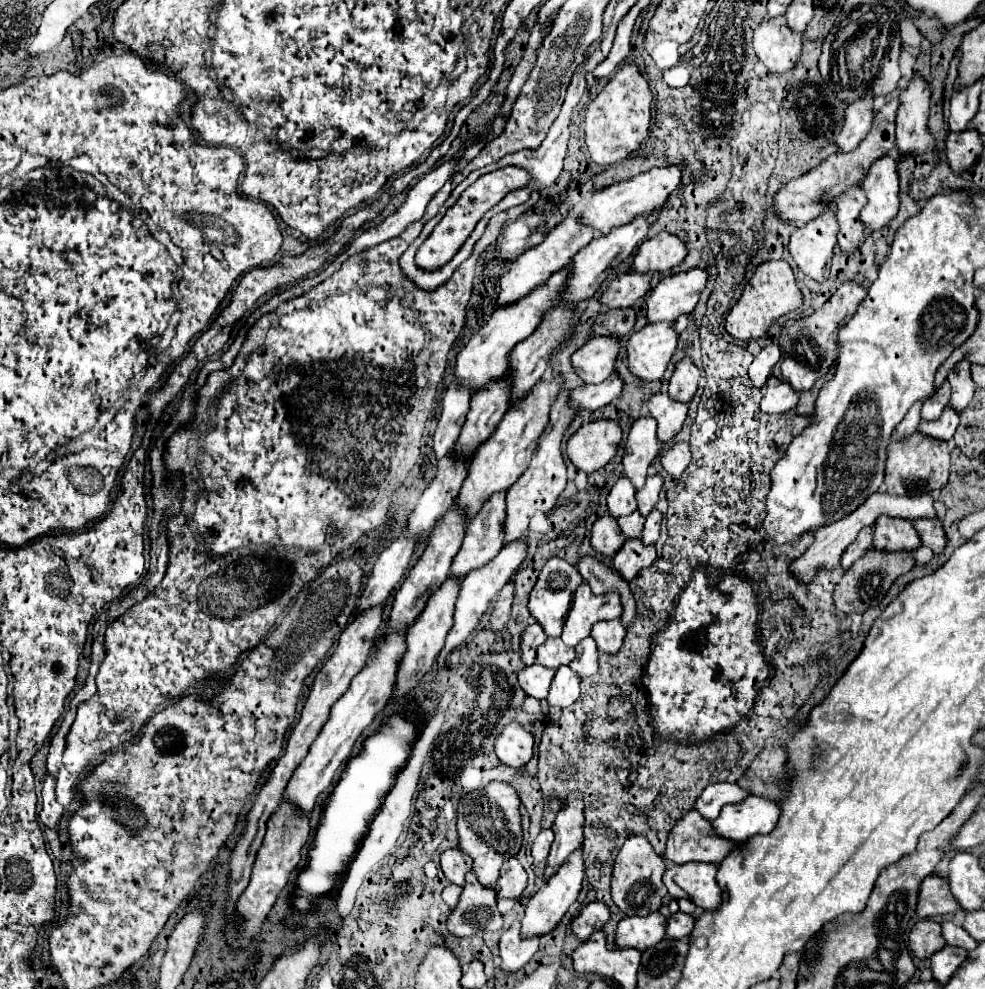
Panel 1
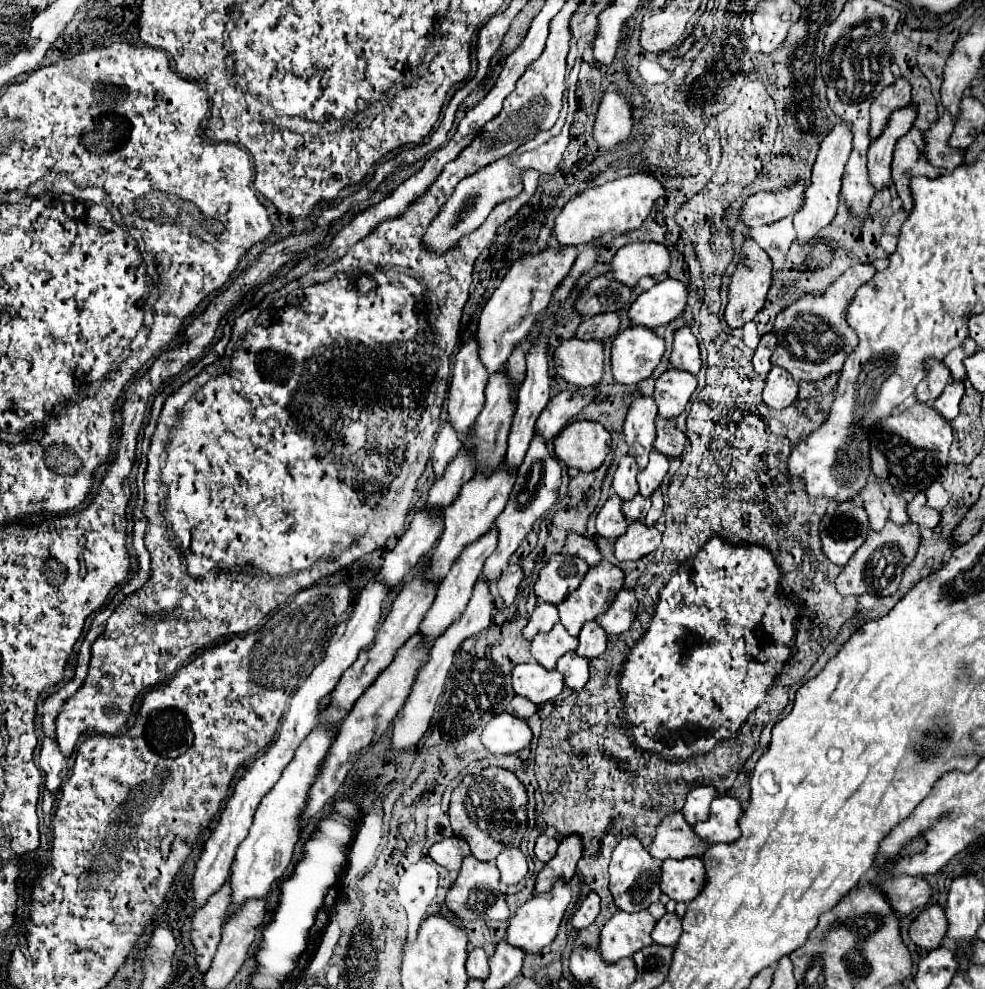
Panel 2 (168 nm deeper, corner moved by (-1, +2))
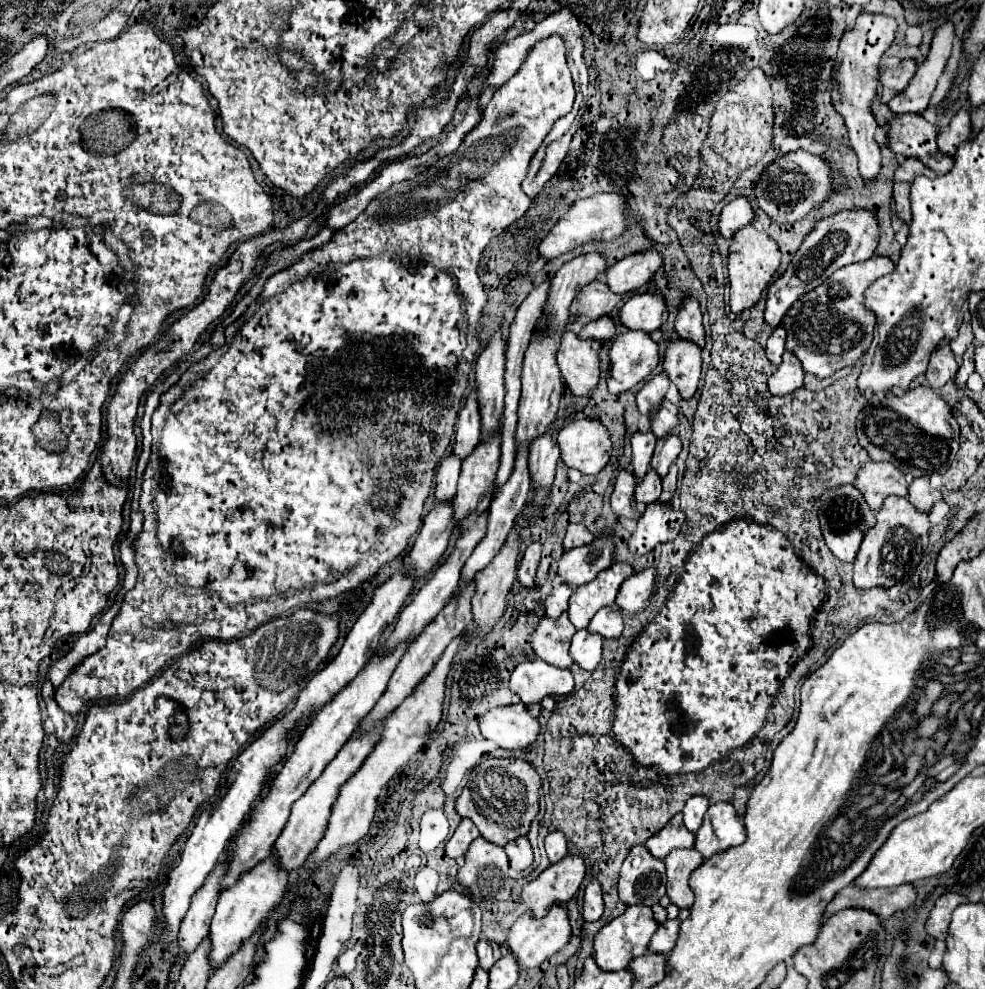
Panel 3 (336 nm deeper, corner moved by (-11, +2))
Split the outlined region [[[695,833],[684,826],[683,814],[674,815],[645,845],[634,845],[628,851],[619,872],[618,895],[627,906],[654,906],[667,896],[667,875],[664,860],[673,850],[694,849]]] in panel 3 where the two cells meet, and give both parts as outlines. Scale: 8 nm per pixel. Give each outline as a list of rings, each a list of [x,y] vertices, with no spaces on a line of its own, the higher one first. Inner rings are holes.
[[[683,814],[674,815],[657,834],[645,842],[650,854],[659,860],[665,860],[673,850],[694,849],[695,833],[684,826]]]
[[[634,845],[628,851],[619,872],[618,895],[627,906],[654,906],[667,896],[667,875],[664,860],[650,854],[646,845]]]

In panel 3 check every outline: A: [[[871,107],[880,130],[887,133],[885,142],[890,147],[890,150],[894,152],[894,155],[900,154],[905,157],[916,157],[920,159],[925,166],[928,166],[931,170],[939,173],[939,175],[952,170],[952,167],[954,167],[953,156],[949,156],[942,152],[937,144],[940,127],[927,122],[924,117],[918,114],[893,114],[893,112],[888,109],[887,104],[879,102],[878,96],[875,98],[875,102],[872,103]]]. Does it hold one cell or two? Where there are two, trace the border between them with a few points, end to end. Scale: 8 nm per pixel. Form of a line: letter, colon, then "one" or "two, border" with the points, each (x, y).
A: one

